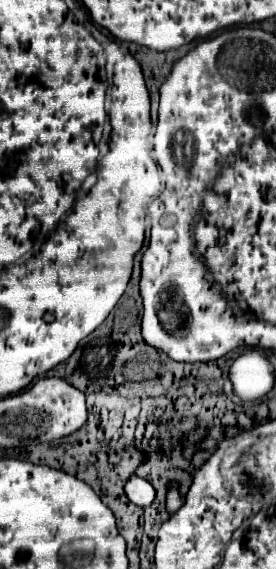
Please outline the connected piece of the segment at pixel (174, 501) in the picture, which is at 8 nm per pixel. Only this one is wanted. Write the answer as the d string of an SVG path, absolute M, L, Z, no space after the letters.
M170 484L168 496L166 496L166 508L168 508L168 512L170 512L170 514L176 512L176 510L180 508L180 504L182 504L182 498L180 498L180 494L178 494L178 486L176 486L176 484Z

